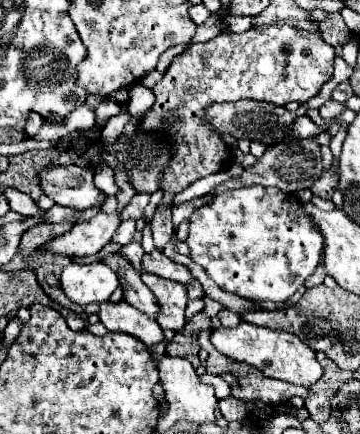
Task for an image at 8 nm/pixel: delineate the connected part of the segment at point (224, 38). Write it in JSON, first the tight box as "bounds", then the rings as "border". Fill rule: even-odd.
{"bounds":[140,21,336,203],"border":[[[278,21],[272,25],[264,25],[264,27],[252,27],[246,33],[226,31],[206,43],[192,43],[190,47],[186,47],[184,53],[174,57],[174,61],[168,67],[168,71],[164,73],[162,81],[158,81],[152,89],[156,95],[156,103],[152,105],[152,109],[148,111],[148,115],[144,117],[144,121],[140,125],[144,131],[166,129],[174,135],[174,159],[172,159],[170,167],[166,169],[166,175],[162,177],[162,183],[160,183],[160,187],[164,189],[162,203],[172,201],[174,195],[178,195],[180,191],[184,191],[198,179],[218,173],[222,169],[222,165],[228,163],[232,157],[232,151],[222,141],[222,137],[214,135],[214,131],[210,131],[210,127],[206,127],[206,123],[200,115],[210,103],[262,99],[266,103],[280,105],[280,107],[284,107],[288,101],[296,101],[302,105],[302,103],[310,101],[312,97],[316,97],[320,93],[322,85],[332,79],[334,57],[336,57],[334,47],[324,43],[320,31],[302,31],[294,25],[290,25],[288,21]]]}

